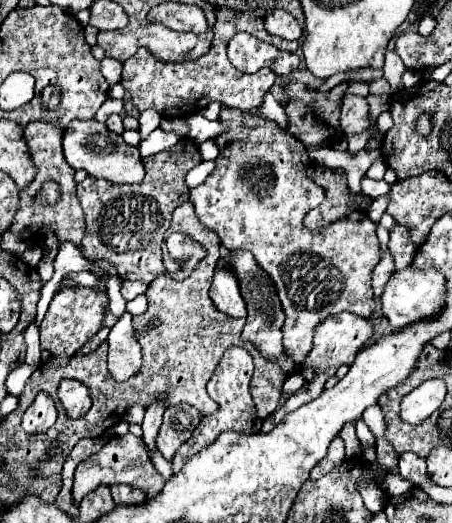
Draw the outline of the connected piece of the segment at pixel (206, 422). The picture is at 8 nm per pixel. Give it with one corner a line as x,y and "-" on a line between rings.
232,347
224,361
218,365
216,373
212,375
212,379
208,381
208,395
218,403
218,411
212,413
212,415
204,415
202,421
198,423
198,427
194,429
192,437
176,451
174,459
172,459
172,471
178,473
182,469
182,465
194,455
198,453
202,447
210,445
216,441
216,437
224,431
238,431
238,433
258,433
260,431
260,425
262,425
262,419
256,417
256,409
254,409
254,403
252,403
252,397
250,397
250,391
248,391
248,383
250,383
250,377
252,377
252,355
242,349
242,347

